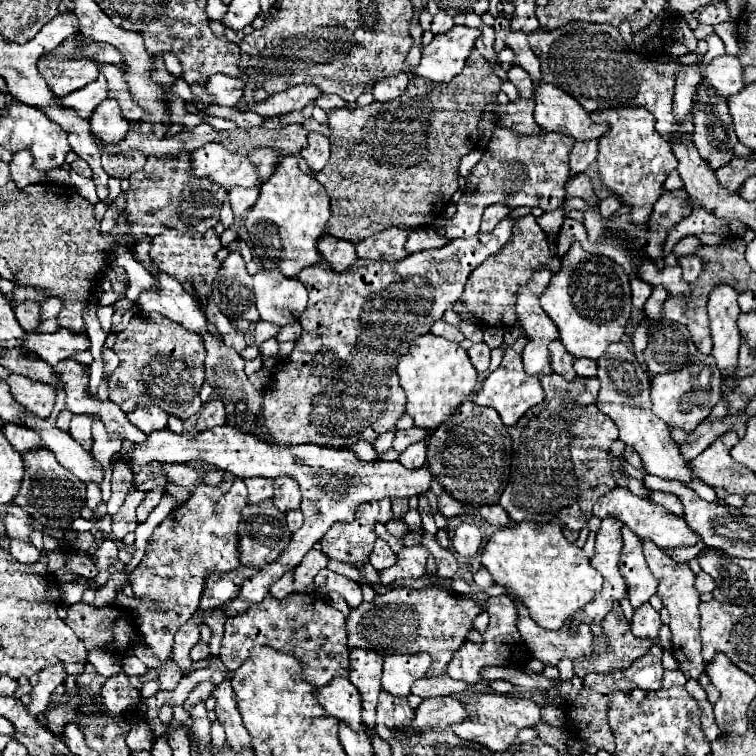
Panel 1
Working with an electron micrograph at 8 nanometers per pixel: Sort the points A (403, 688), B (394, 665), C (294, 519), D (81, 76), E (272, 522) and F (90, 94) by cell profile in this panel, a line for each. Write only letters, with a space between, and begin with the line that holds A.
A B
C
D
E
F

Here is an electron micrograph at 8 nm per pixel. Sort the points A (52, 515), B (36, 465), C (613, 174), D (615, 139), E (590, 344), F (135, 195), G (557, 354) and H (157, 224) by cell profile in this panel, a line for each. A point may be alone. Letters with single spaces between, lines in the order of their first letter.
A B
C D
E
F H
G

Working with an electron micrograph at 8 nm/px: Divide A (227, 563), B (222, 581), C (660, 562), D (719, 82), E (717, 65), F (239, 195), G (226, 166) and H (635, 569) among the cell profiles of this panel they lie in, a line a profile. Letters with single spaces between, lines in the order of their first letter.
A
B
C
D E
F
G
H

